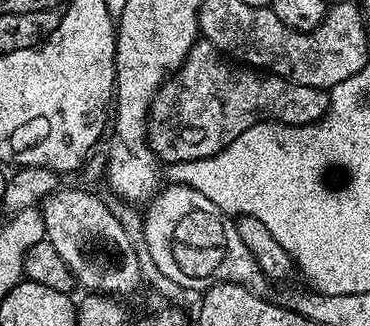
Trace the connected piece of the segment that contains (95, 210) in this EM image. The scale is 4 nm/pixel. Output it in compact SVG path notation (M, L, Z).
M59 188L43 200L42 213L47 242L54 244L54 252L62 256L85 291L121 296L127 290L141 288L138 256L105 199L88 190Z

